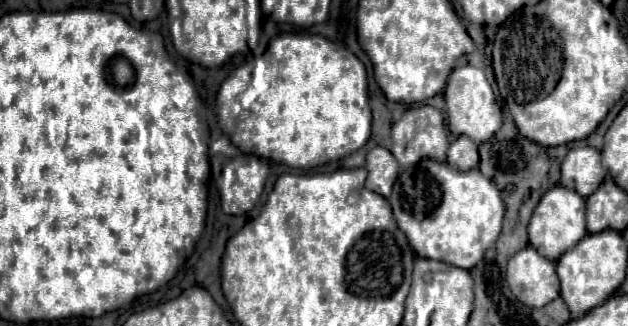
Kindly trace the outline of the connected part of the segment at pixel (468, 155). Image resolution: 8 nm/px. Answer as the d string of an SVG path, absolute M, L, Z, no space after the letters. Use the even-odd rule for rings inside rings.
M459 136L447 150L447 164L455 170L471 170L479 164L477 144L467 136Z

